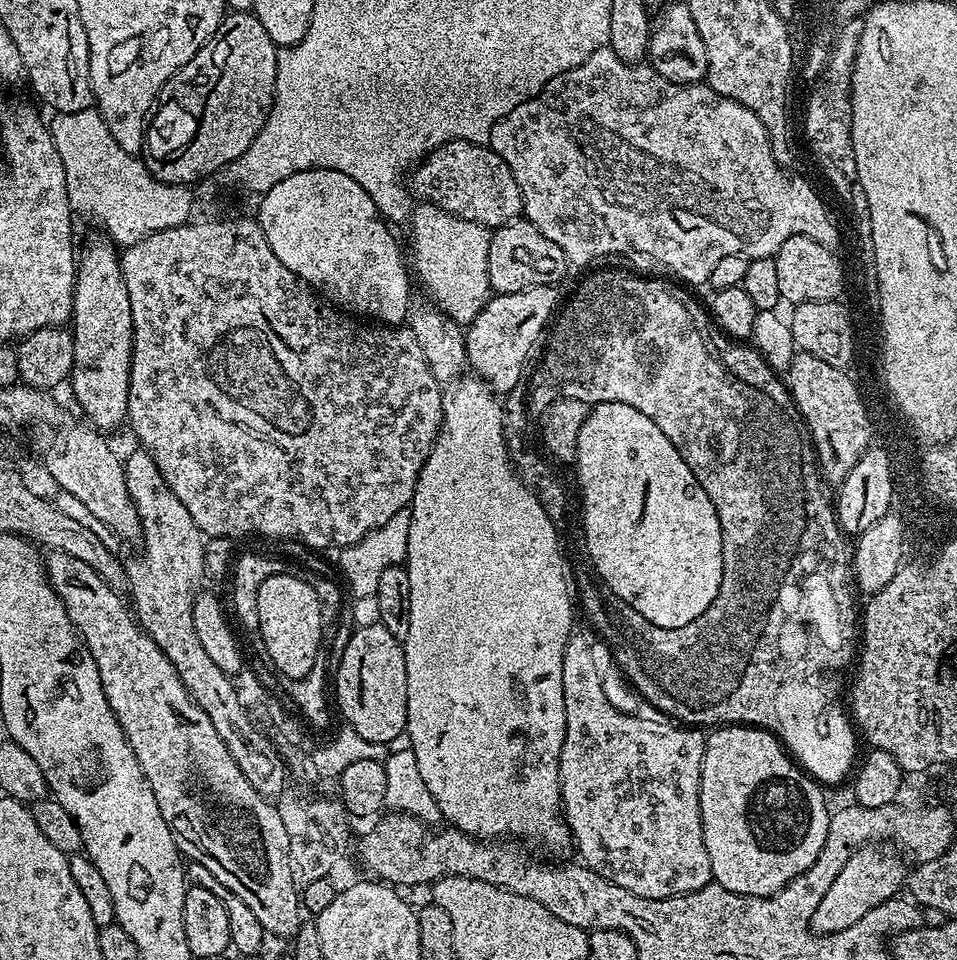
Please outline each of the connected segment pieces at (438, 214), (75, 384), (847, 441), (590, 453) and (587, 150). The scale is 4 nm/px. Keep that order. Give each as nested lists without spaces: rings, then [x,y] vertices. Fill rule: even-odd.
[[[420,202],[412,209],[412,218],[410,221],[410,233],[412,232],[412,256],[410,252],[410,264],[414,269],[414,276],[420,279],[422,287],[428,291],[427,299],[431,301],[435,307],[439,308],[441,312],[445,312],[450,319],[458,325],[467,326],[471,324],[472,319],[484,309],[484,305],[488,303],[490,299],[490,289],[488,287],[488,259],[490,258],[490,238],[492,232],[485,228],[483,224],[475,224],[469,220],[463,220],[461,216],[454,216],[452,213],[442,210],[436,204],[430,204],[427,202]]]
[[[95,230],[78,252],[76,285],[72,295],[72,319],[70,331],[74,342],[74,362],[70,385],[80,403],[83,419],[97,430],[116,428],[125,423],[128,415],[128,391],[130,390],[130,366],[132,365],[132,311],[130,294],[126,294],[126,282],[120,269],[120,252],[117,245],[103,231]]]
[[[797,351],[786,369],[786,383],[812,436],[821,477],[825,483],[838,486],[867,452],[874,436],[857,381],[809,352]]]
[[[606,402],[595,405],[589,411],[585,421],[582,422],[580,433],[577,436],[576,457],[574,461],[576,468],[576,480],[580,483],[580,492],[584,495],[584,544],[588,547],[588,556],[596,567],[595,575],[599,583],[603,584],[613,596],[625,602],[642,618],[654,622],[654,626],[663,628],[677,628],[686,626],[686,622],[694,622],[698,614],[702,614],[714,602],[718,594],[718,588],[722,586],[722,526],[718,522],[718,514],[714,510],[714,502],[710,502],[706,490],[694,478],[690,466],[678,454],[674,442],[658,430],[658,426],[649,416],[642,414],[642,410],[634,410],[634,406],[622,402]]]
[[[607,46],[594,50],[594,54],[590,54],[590,58],[582,62],[582,66],[574,66],[574,70],[558,74],[558,78],[546,82],[544,89],[534,98],[522,102],[522,106],[514,106],[510,114],[506,114],[492,127],[488,144],[504,159],[506,166],[510,166],[514,182],[518,182],[524,199],[523,215],[534,226],[538,226],[538,230],[542,230],[542,234],[546,234],[550,242],[557,244],[558,250],[566,254],[569,265],[572,266],[588,264],[599,256],[641,252],[642,255],[657,260],[662,267],[669,268],[677,281],[688,286],[704,286],[708,284],[714,266],[718,266],[722,258],[746,256],[757,260],[763,256],[775,257],[776,251],[780,249],[782,242],[786,242],[792,230],[811,232],[812,236],[823,241],[823,244],[836,244],[836,229],[832,227],[832,221],[828,220],[824,212],[825,197],[820,197],[821,193],[815,187],[812,189],[806,181],[784,173],[787,172],[785,165],[776,162],[774,154],[771,153],[763,122],[749,108],[718,94],[708,87],[707,83],[675,84],[670,82],[670,78],[662,78],[662,74],[658,74],[658,70],[654,70],[647,62],[622,62],[622,58],[618,58],[618,54],[614,54],[614,50]]]

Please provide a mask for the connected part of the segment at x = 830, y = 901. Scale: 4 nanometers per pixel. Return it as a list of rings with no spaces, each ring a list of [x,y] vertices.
[[[865,846],[857,848],[843,866],[838,870],[838,878],[826,890],[822,902],[818,902],[818,910],[814,910],[811,931],[818,936],[830,936],[854,926],[870,910],[880,904],[889,903],[896,891],[903,889],[906,884],[906,868],[900,865],[896,856],[884,856],[880,846]]]

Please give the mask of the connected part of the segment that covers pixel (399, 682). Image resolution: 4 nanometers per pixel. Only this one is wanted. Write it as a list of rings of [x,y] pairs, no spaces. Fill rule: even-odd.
[[[375,624],[374,626],[366,626],[365,628],[356,628],[346,642],[345,648],[342,650],[342,654],[338,657],[338,663],[340,664],[336,668],[336,696],[334,692],[334,700],[340,703],[340,712],[345,716],[344,720],[346,724],[353,727],[354,730],[366,738],[369,742],[382,743],[385,745],[391,745],[391,740],[396,740],[405,735],[408,727],[408,683],[406,682],[406,658],[404,657],[404,646],[403,643],[398,639],[394,638],[394,634],[390,634],[390,630],[386,630],[386,626],[381,624]]]

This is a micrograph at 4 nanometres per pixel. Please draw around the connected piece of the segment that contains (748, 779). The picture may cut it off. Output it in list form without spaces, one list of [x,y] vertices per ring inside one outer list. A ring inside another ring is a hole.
[[[720,726],[707,733],[704,742],[704,761],[702,762],[702,782],[700,783],[700,809],[702,810],[702,834],[706,838],[706,854],[710,854],[712,879],[726,890],[743,896],[772,896],[785,888],[798,874],[805,872],[818,858],[826,842],[830,807],[824,801],[821,785],[813,780],[803,768],[794,763],[783,744],[771,732],[751,726]]]

